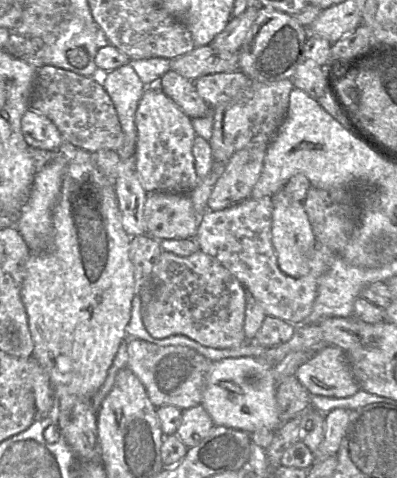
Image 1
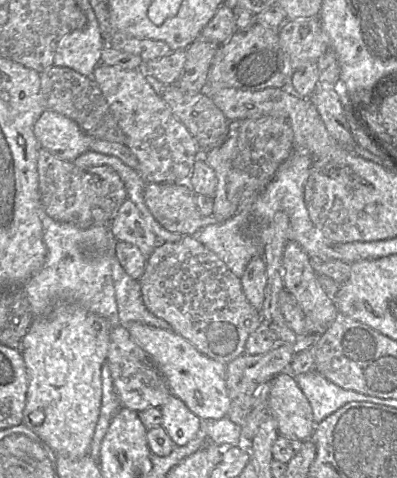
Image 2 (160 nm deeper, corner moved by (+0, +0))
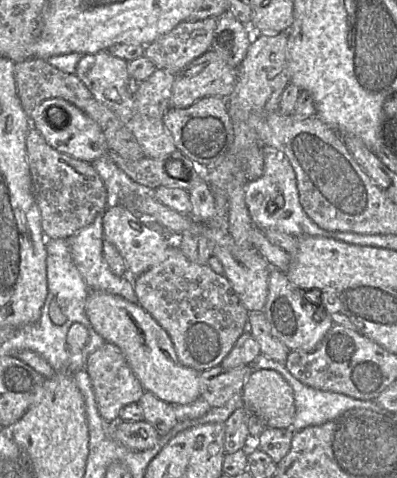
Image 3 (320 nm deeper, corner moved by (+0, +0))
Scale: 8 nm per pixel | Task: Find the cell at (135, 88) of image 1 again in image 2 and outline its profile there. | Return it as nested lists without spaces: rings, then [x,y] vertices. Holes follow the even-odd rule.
[[[39,147],[38,183],[41,205],[54,220],[74,224],[80,228],[110,224],[127,192],[118,173],[108,165],[78,167]]]

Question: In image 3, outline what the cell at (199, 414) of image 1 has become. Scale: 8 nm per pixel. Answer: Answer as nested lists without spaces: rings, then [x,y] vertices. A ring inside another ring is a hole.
[[[144,392],[137,404],[141,407],[145,422],[151,424],[159,436],[166,435],[179,421],[173,405],[150,392]]]

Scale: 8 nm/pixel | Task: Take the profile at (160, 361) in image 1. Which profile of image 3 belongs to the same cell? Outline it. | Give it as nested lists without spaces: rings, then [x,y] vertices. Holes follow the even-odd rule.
[[[105,342],[102,347],[90,353],[86,360],[85,370],[91,381],[97,410],[106,422],[120,421],[120,410],[128,404],[137,403],[145,392],[121,350],[112,343]]]

